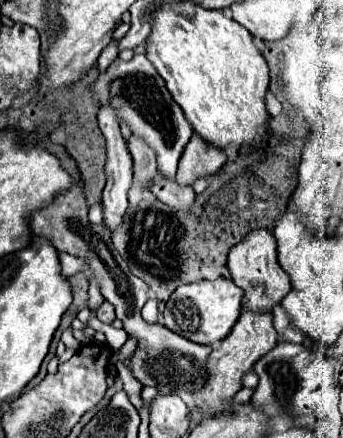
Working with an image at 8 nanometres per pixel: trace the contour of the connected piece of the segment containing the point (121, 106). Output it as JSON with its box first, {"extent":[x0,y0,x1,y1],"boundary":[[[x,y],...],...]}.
{"extent":[91,54,193,178],"boundary":[[[135,54],[129,62],[113,62],[105,74],[99,74],[95,84],[91,86],[93,94],[101,104],[107,100],[117,110],[117,118],[125,120],[133,134],[141,136],[155,152],[157,152],[157,166],[159,172],[167,178],[175,178],[177,164],[185,144],[189,142],[193,128],[189,120],[181,112],[181,108],[173,102],[169,90],[165,88],[163,78],[157,74],[153,64],[145,58],[145,54]]]}

